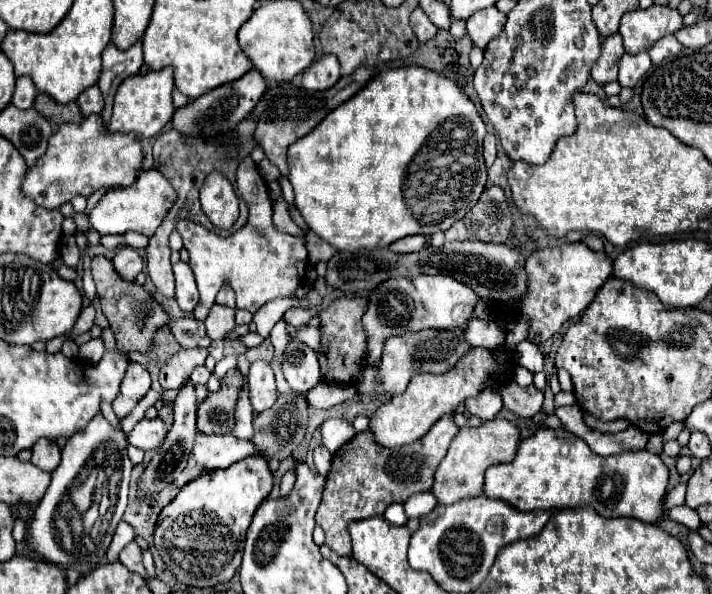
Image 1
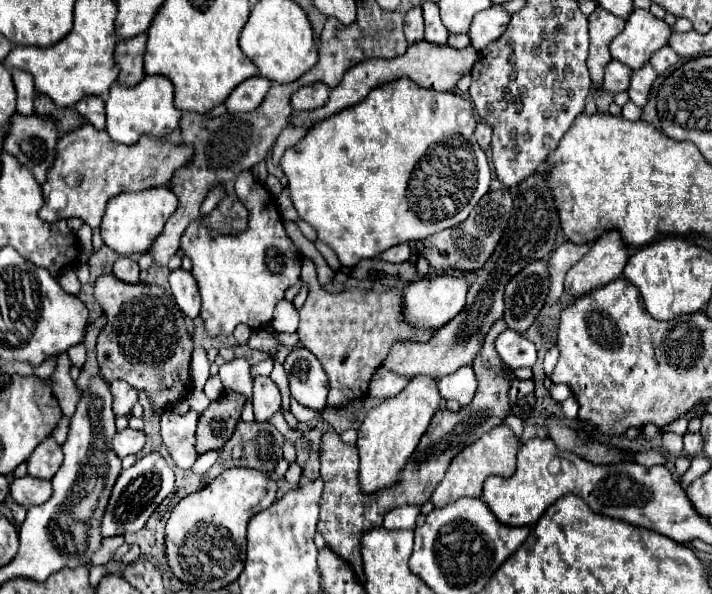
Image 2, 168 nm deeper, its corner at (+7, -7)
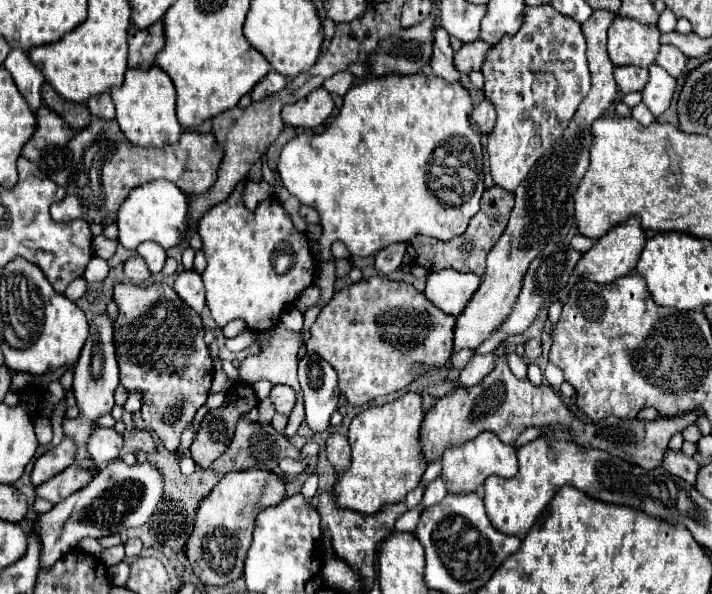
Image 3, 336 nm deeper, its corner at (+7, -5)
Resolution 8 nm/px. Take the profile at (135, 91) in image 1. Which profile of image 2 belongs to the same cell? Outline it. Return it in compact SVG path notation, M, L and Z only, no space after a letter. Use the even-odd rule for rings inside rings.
M144 76L144 80L138 86L132 86L132 88L126 88L126 86L120 86L120 84L112 84L110 98L106 100L106 132L118 144L132 144L142 134L162 138L162 136L170 134L178 126L180 114L182 112L178 108L174 108L174 84L172 84L172 80L166 78L166 76Z

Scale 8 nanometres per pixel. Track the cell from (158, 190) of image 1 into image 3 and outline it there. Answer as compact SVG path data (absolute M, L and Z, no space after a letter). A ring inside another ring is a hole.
M154 180L146 186L138 186L118 212L118 228L118 240L128 250L136 250L136 246L146 240L158 242L166 250L174 248L184 242L188 232L188 196L168 180Z

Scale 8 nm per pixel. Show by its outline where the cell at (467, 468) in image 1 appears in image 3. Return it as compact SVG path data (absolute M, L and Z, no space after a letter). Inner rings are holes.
M480 432L474 440L460 444L460 446L450 446L444 450L444 468L442 468L442 478L446 482L448 492L460 494L460 492L476 492L478 486L484 484L484 480L492 474L512 478L518 472L518 462L516 462L516 448L500 442L496 434L492 432Z

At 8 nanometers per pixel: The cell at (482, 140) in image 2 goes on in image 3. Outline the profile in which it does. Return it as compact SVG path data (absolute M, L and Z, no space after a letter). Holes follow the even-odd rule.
M482 100L478 106L474 106L472 116L474 116L474 120L476 120L476 124L478 124L482 134L490 134L492 132L494 122L496 122L496 110L488 100Z

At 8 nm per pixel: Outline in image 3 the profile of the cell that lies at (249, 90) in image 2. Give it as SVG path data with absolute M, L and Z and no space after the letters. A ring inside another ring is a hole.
M270 72L262 82L258 82L256 84L256 88L252 90L252 100L264 100L264 98L268 98L268 94L276 94L276 92L280 92L284 86L288 84L288 80L282 76L282 74L278 74L278 72Z

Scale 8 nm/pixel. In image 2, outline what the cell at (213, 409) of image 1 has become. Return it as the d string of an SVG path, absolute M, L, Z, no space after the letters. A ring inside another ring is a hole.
M224 390L218 400L214 400L198 420L196 430L196 450L198 454L220 450L226 440L230 440L236 422L240 420L240 412L244 406L244 398L232 390Z

